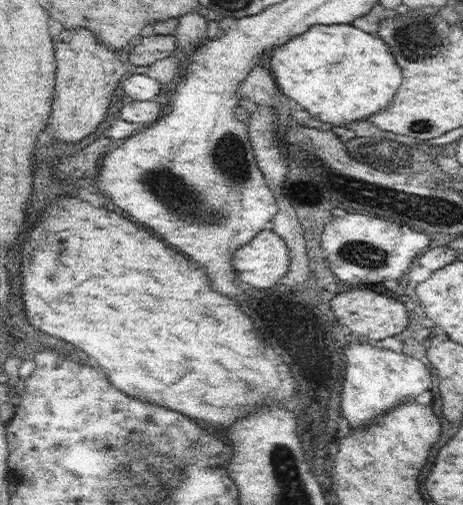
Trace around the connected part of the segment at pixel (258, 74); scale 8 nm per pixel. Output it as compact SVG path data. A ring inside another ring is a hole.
M257 64L241 81L239 90L237 91L238 99L250 99L256 105L269 105L272 103L274 108L278 108L277 100L280 96L280 89L270 69Z

